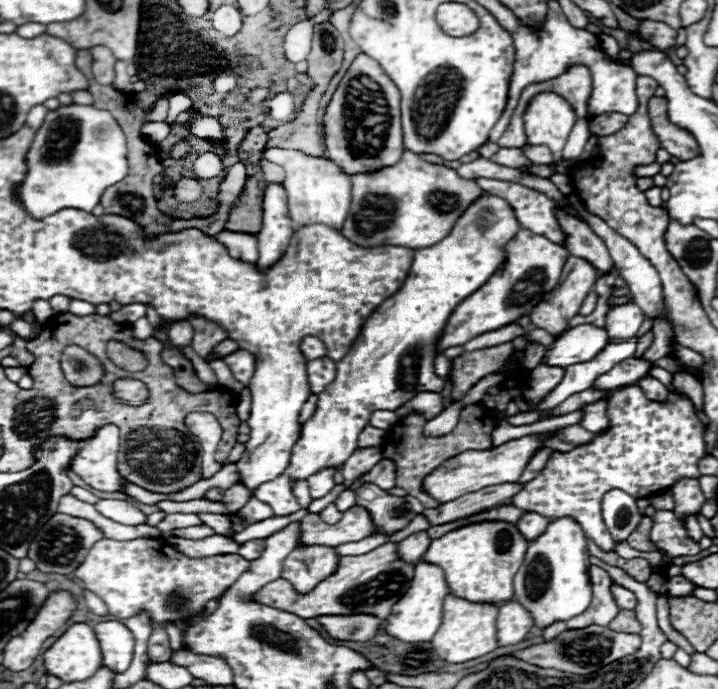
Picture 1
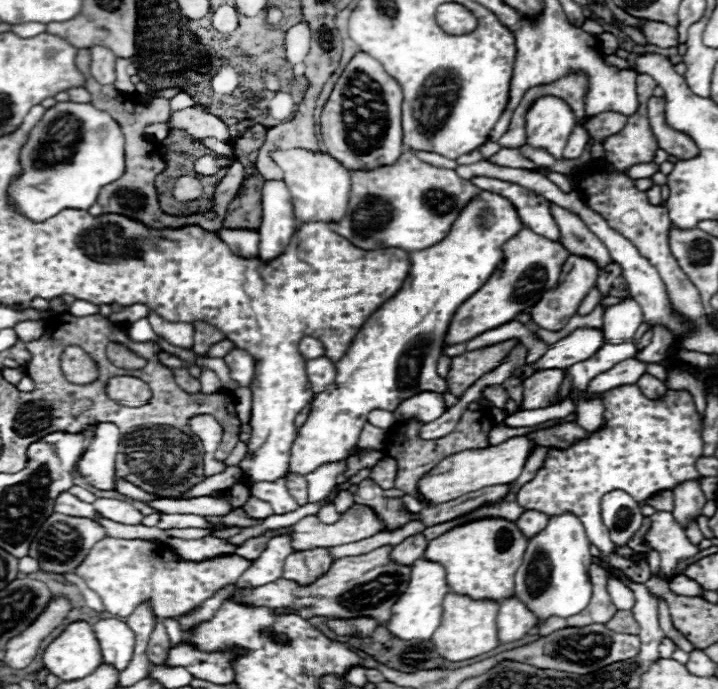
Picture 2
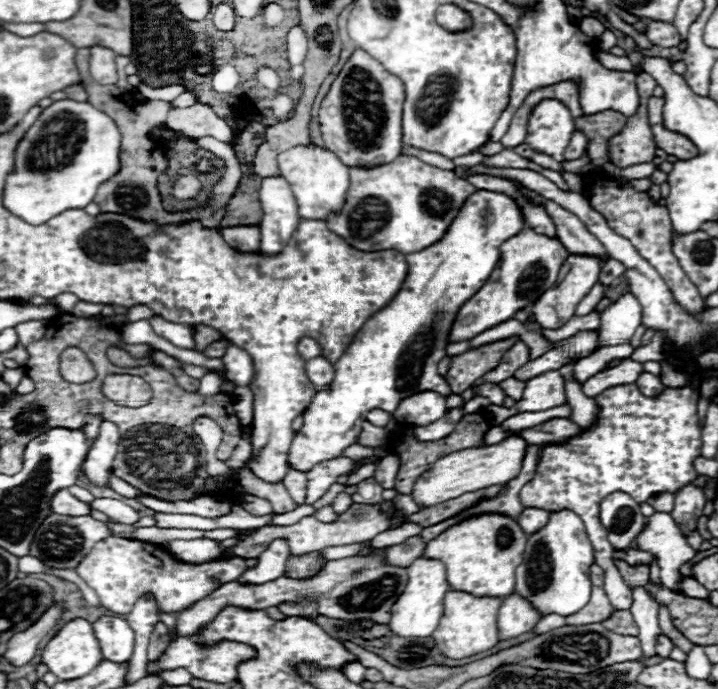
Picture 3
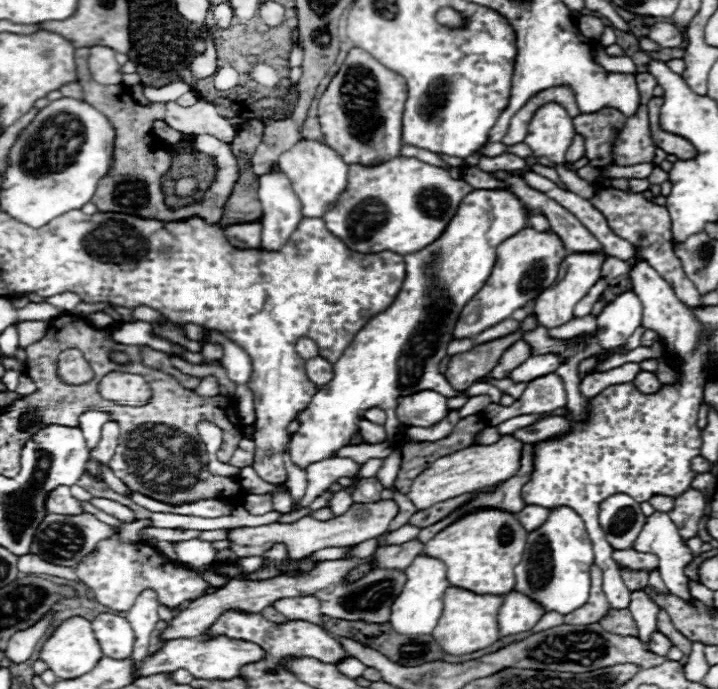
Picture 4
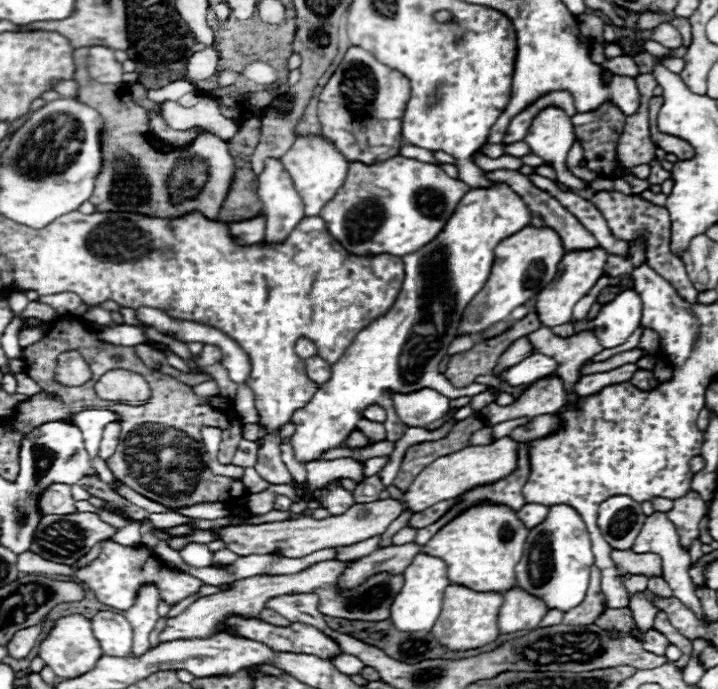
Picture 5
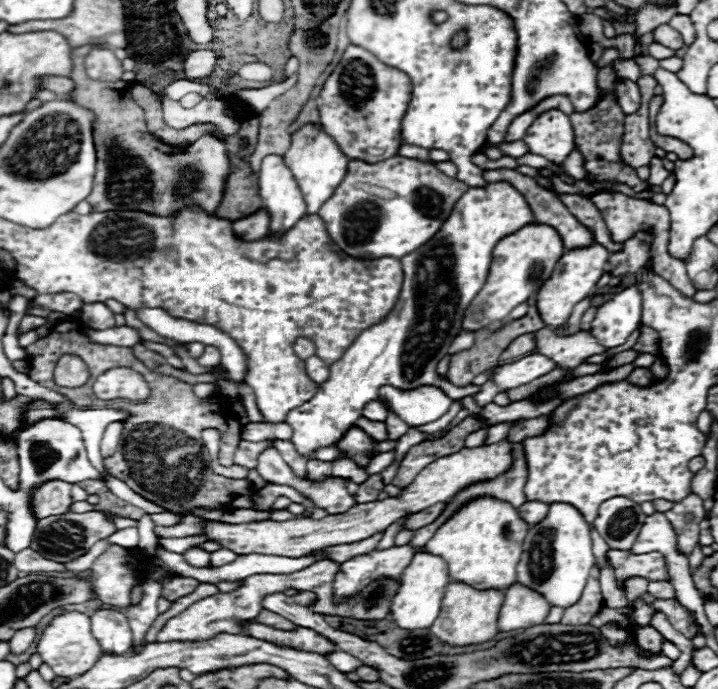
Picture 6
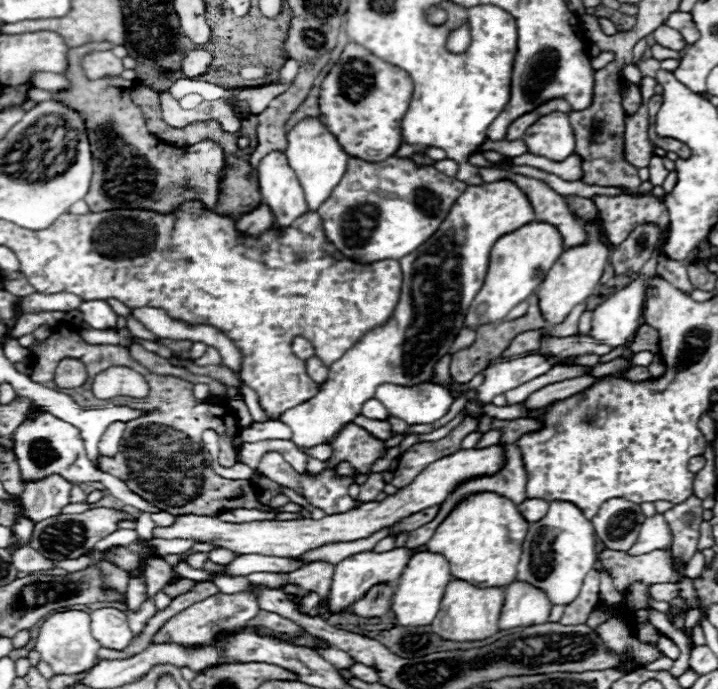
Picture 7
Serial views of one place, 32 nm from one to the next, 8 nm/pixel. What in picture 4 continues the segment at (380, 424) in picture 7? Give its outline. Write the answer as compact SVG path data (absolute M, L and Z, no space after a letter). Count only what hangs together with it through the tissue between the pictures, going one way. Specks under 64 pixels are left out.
M362 420L360 422L360 436L366 444L378 444L378 442L386 442L386 432L384 432L384 426L378 426L378 424L372 424L368 420Z

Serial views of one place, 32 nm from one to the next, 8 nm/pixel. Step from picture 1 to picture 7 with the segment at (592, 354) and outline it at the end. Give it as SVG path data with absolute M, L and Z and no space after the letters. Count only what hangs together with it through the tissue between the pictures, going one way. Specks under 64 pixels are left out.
M530 354L516 360L496 360L484 370L484 384L478 386L478 400L490 404L494 396L504 394L520 384L526 384L542 374L546 374L552 364L542 354Z

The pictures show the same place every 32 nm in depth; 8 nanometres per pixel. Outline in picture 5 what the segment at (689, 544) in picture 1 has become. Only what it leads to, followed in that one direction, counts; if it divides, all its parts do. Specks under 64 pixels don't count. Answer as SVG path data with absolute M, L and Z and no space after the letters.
M654 512L652 516L646 518L646 524L644 528L640 530L640 536L636 538L636 544L632 546L634 552L654 552L654 554L660 554L662 558L662 576L666 580L666 584L672 588L672 590L680 590L678 598L686 604L686 606L692 606L694 610L700 608L700 600L696 598L694 594L694 584L688 576L688 566L690 566L690 554L688 550L682 548L680 544L680 536L676 532L676 526L668 520L668 516L664 512Z

